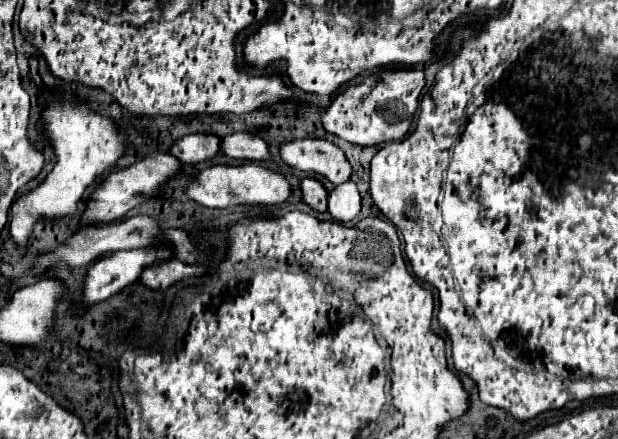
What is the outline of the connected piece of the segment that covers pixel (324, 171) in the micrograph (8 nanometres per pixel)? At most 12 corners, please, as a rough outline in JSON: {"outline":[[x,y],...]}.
{"outline":[[326,139],[286,141],[288,167],[322,175],[334,185],[352,167]]}

